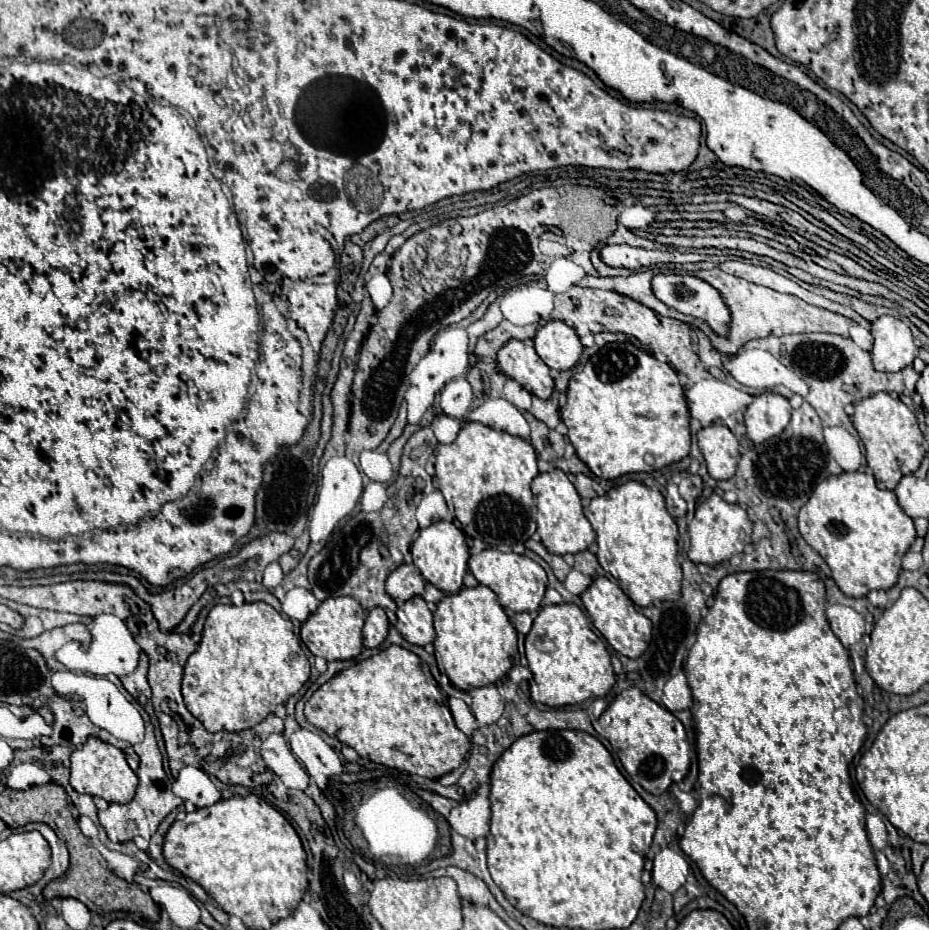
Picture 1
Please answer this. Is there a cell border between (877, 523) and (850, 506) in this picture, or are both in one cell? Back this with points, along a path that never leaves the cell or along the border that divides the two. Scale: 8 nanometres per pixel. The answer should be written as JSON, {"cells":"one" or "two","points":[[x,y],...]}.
{"cells":"one","points":[[878,520]]}

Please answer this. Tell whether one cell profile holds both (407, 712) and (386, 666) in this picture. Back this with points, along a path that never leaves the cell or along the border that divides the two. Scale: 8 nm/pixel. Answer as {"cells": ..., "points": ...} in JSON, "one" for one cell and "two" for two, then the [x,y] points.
{"cells":"one","points":[[409,708],[404,705],[385,691]]}

